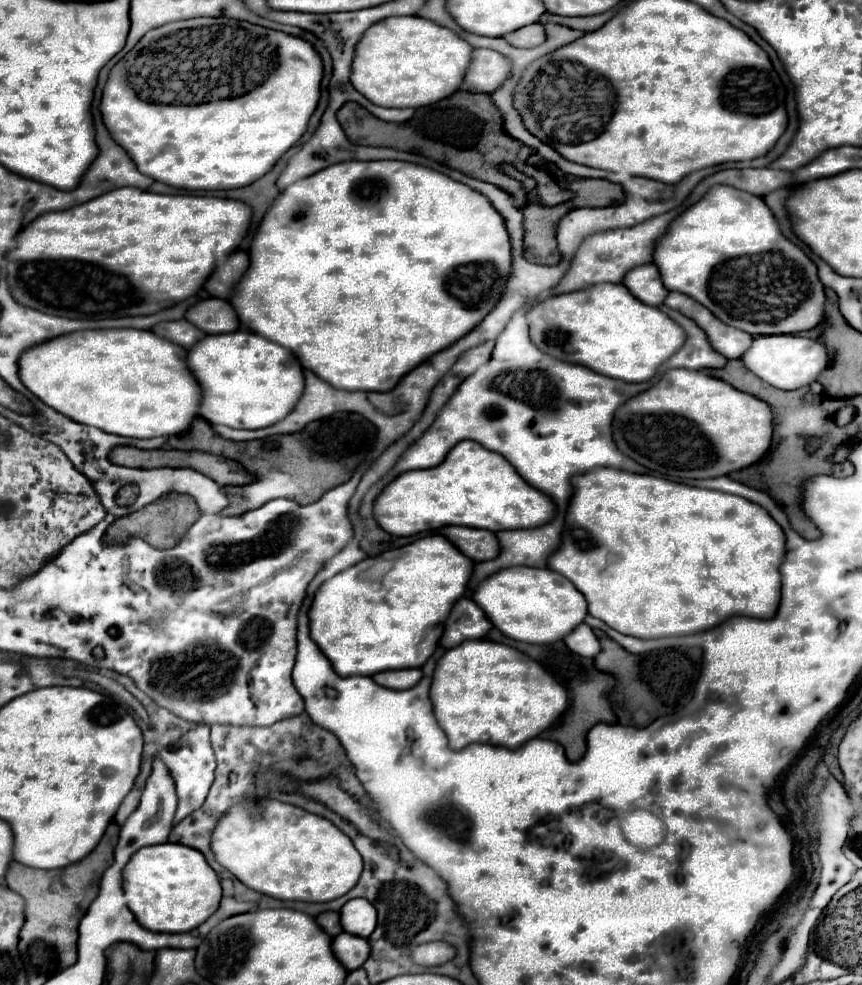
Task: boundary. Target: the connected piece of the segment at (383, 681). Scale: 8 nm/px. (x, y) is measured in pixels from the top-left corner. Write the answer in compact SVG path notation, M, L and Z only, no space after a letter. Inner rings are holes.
M411 668L411 670L387 670L387 672L379 672L373 676L373 680L379 686L391 688L391 690L407 690L413 688L419 680L421 680L421 670L419 668Z

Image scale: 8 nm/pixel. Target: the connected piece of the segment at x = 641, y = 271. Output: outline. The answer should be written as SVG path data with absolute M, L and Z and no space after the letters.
M647 264L647 266L639 266L635 268L635 272L629 272L623 280L623 284L645 304L649 306L661 306L665 296L667 296L667 288L663 286L659 268L655 264Z

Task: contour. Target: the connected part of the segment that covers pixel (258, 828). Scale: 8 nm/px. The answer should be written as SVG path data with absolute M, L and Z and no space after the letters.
M279 800L239 802L219 820L211 848L217 862L245 886L279 900L337 900L357 884L363 870L351 838L333 822Z

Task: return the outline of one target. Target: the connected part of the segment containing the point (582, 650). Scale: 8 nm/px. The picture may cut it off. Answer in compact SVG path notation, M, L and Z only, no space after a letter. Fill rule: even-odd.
M579 624L579 628L575 628L575 632L571 632L571 636L565 638L565 644L571 652L585 658L595 658L601 652L597 638L587 624Z

